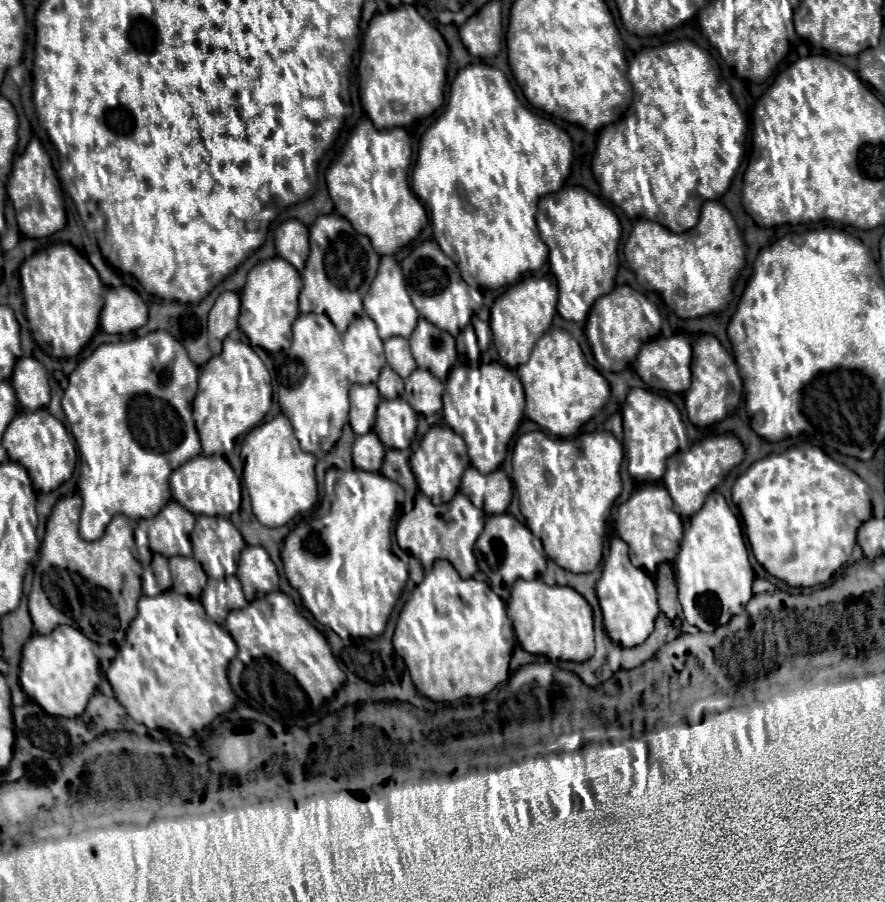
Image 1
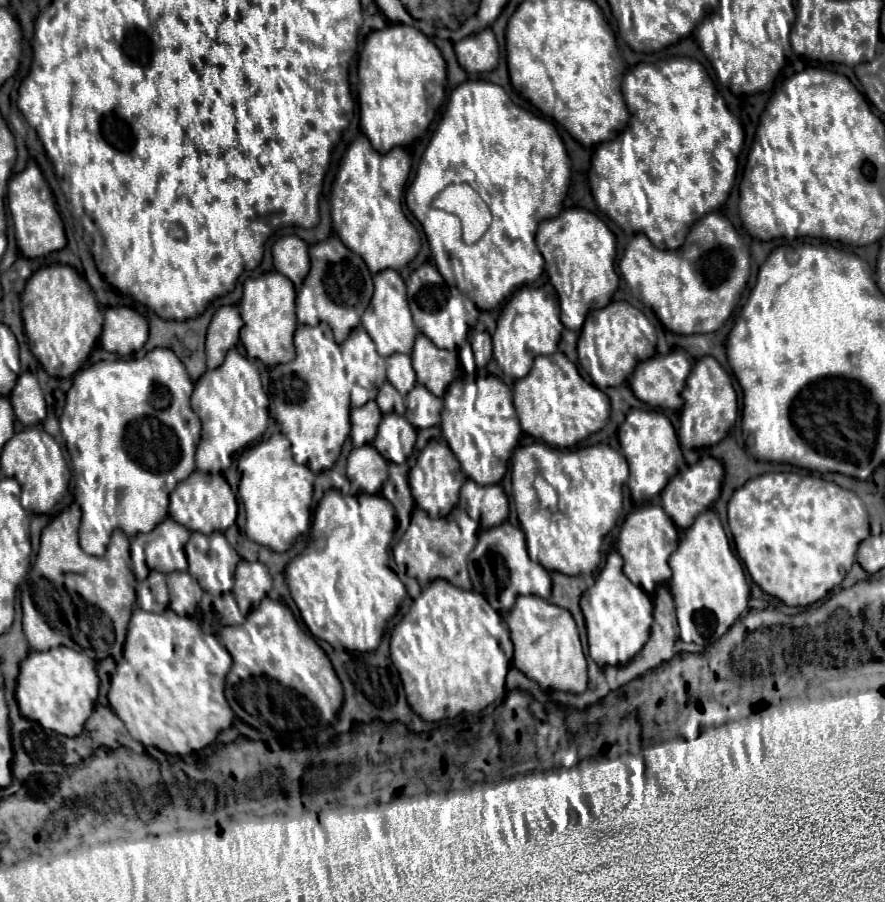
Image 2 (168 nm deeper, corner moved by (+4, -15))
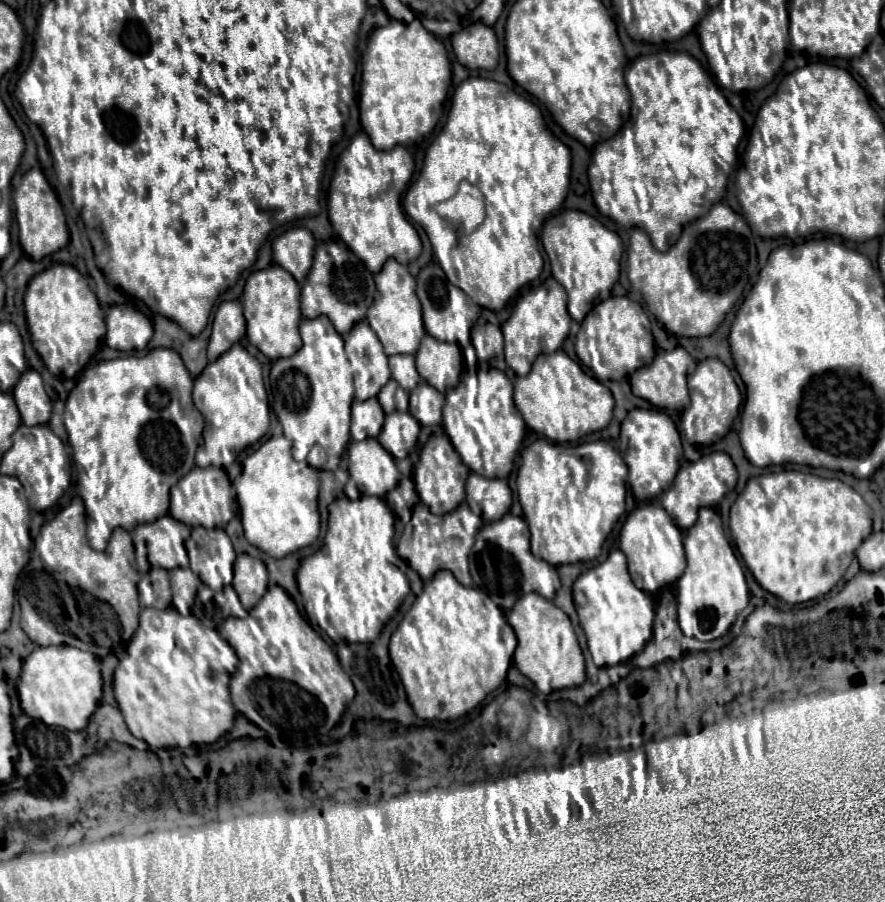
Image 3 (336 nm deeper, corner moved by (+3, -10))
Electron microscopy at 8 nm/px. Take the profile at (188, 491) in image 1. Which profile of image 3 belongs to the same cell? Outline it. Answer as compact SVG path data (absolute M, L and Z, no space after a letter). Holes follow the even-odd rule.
M195 466L177 486L171 490L171 506L169 514L187 526L203 526L203 528L223 528L233 518L233 496L231 482L223 468L199 468Z

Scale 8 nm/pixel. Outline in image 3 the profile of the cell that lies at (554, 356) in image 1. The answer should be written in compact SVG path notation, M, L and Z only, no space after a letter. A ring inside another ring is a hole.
M563 350L539 354L531 372L514 381L513 398L526 426L555 442L571 442L601 430L613 416L613 396L609 390L595 378L589 378Z

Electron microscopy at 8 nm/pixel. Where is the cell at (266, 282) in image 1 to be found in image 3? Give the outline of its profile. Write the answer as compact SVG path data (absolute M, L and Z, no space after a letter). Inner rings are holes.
M269 266L265 270L253 272L247 278L241 304L247 320L247 338L267 358L277 360L293 356L301 348L303 342L299 336L299 322L301 322L299 284L287 270L281 270L281 266Z

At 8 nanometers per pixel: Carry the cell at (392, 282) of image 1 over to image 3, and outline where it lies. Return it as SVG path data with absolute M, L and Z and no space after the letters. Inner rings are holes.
M385 262L383 270L375 274L377 278L377 294L373 304L367 310L367 322L377 334L379 342L385 348L385 354L415 354L417 346L425 334L421 322L421 304L415 296L415 278L407 272L407 266L399 262Z

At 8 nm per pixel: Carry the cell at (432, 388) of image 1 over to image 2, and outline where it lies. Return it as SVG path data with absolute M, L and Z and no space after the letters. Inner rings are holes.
M416 385L406 395L406 419L416 429L426 429L426 427L438 425L442 407L444 407L442 399L432 395L424 385Z

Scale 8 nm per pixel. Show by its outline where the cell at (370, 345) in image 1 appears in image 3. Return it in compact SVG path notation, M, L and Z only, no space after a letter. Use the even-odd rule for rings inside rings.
M361 320L349 334L343 336L345 352L353 368L355 378L355 398L367 400L379 394L381 386L391 378L387 354L383 352L377 334L369 330L369 324Z

